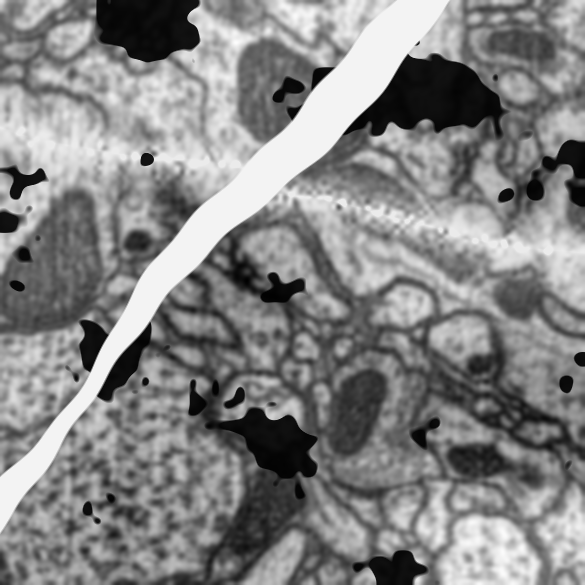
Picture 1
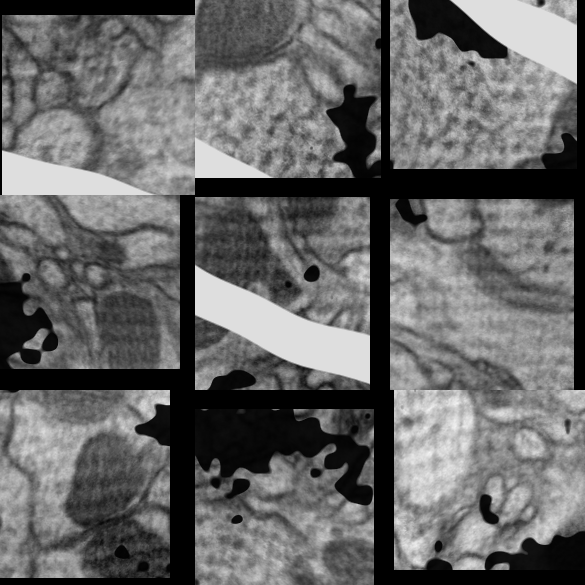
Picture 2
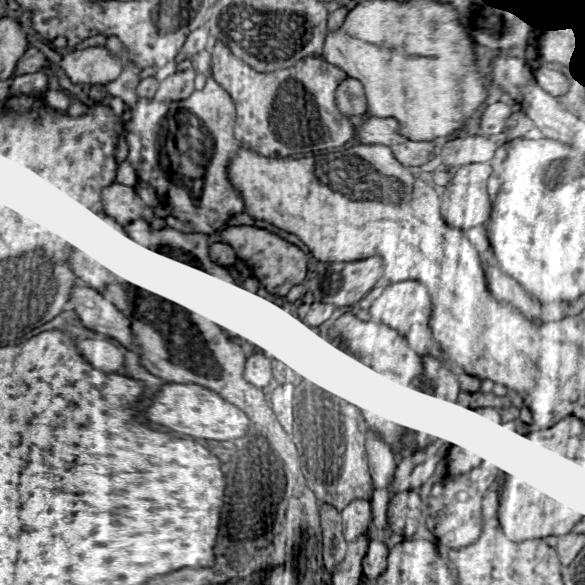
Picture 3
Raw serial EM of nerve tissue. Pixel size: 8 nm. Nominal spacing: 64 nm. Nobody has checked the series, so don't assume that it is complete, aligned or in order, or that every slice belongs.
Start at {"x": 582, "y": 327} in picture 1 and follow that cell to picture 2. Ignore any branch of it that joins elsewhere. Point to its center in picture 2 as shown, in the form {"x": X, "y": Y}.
{"x": 506, "y": 287}

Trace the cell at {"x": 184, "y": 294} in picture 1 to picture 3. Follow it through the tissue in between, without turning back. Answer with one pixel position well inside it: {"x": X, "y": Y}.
{"x": 90, "y": 268}

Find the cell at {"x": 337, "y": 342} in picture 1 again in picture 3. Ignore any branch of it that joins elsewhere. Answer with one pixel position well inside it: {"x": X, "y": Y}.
{"x": 318, "y": 314}

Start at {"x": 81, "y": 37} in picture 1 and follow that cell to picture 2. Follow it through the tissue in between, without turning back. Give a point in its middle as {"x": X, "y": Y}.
{"x": 275, "y": 476}

